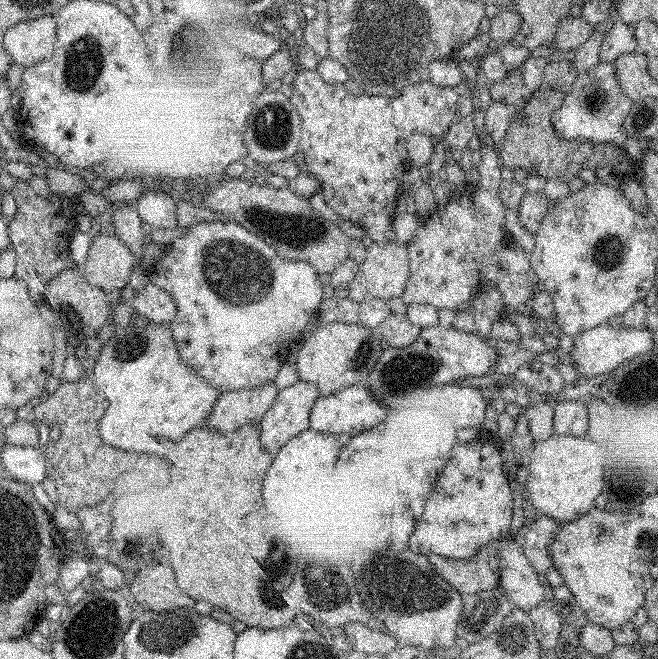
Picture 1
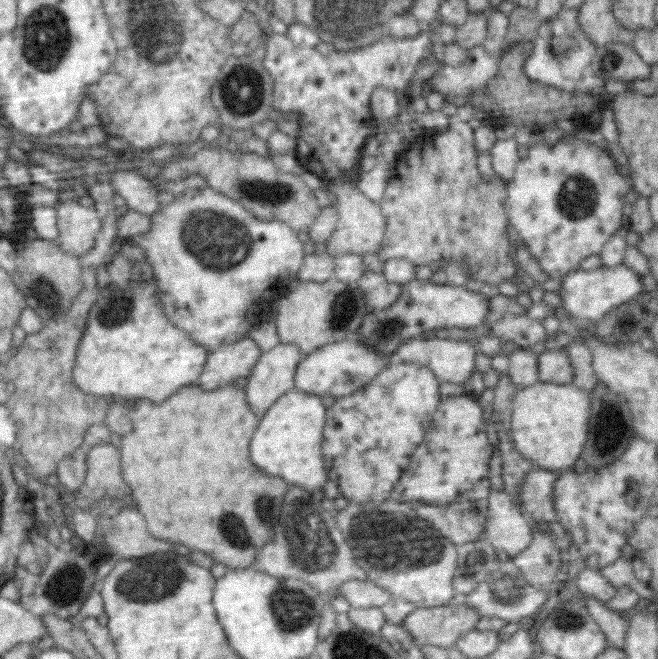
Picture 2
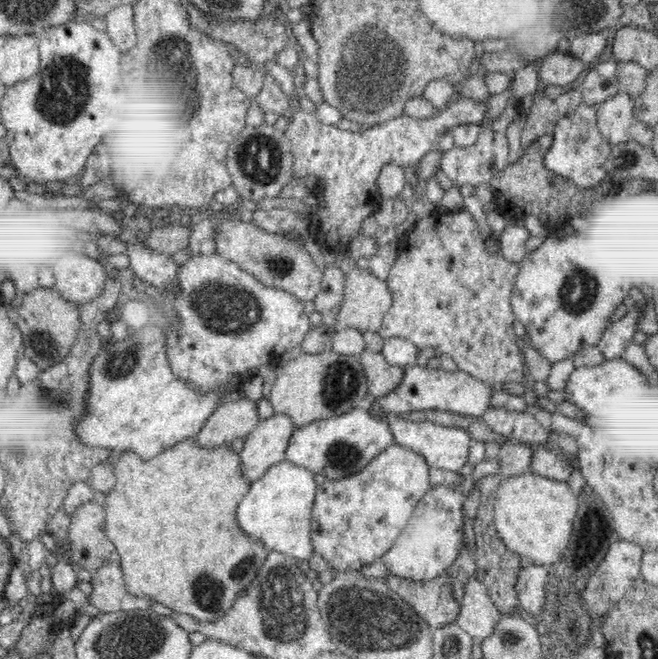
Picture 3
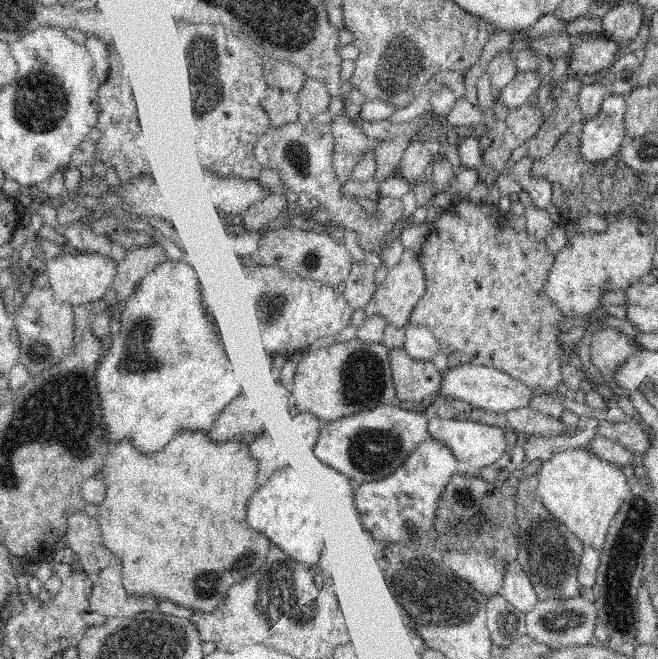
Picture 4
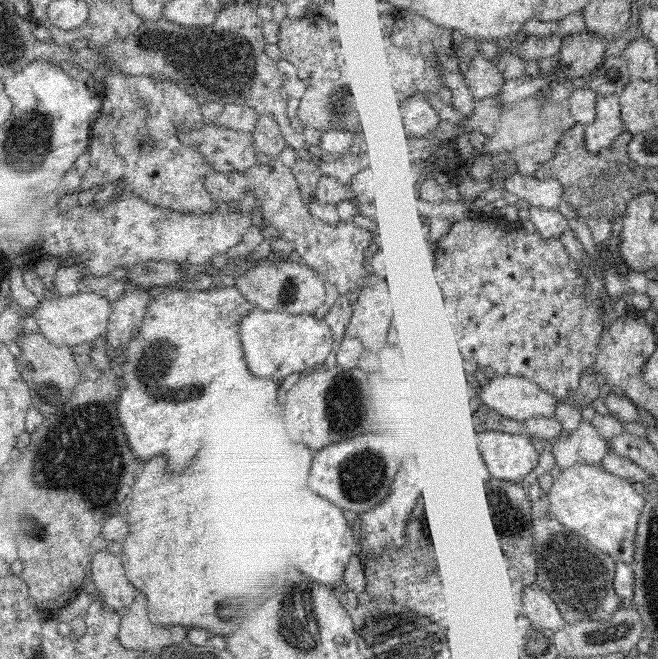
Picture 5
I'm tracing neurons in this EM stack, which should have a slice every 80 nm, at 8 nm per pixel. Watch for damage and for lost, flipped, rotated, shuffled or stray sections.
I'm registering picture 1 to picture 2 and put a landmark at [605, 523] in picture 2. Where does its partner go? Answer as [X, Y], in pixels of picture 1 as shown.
[620, 579]

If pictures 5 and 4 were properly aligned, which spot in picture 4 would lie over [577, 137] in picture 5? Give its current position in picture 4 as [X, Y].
[582, 136]

